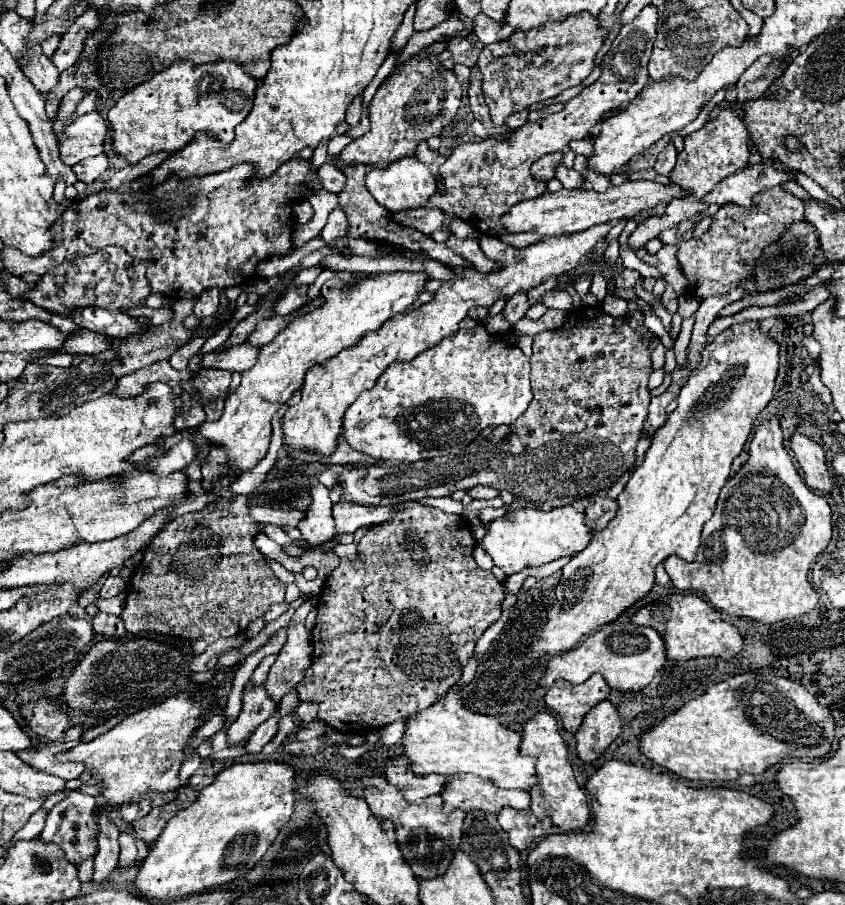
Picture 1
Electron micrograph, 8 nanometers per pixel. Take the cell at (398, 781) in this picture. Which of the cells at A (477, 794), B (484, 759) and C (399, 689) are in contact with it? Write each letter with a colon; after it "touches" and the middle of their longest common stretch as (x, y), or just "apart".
A: touches (442, 785)
B: touches (418, 774)
C: apart

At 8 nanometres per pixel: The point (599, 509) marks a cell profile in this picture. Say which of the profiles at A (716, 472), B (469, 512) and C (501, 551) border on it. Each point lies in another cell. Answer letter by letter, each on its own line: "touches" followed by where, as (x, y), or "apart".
A: touches (609, 519)
B: apart
C: touches (587, 524)

